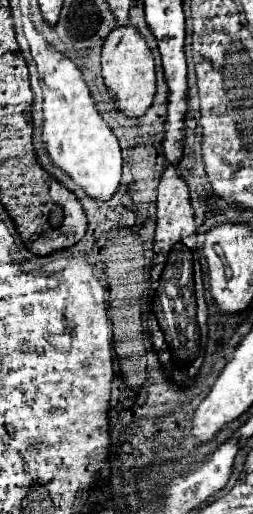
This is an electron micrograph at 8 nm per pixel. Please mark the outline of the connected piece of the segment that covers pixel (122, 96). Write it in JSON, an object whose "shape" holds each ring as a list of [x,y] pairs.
{"shape":[[[131,25],[113,29],[105,39],[101,51],[101,63],[103,63],[105,87],[111,93],[111,99],[115,101],[117,109],[127,119],[143,117],[145,111],[153,105],[153,97],[155,97],[155,65],[153,65],[151,51],[147,49],[147,43],[141,37],[141,33]]]}

